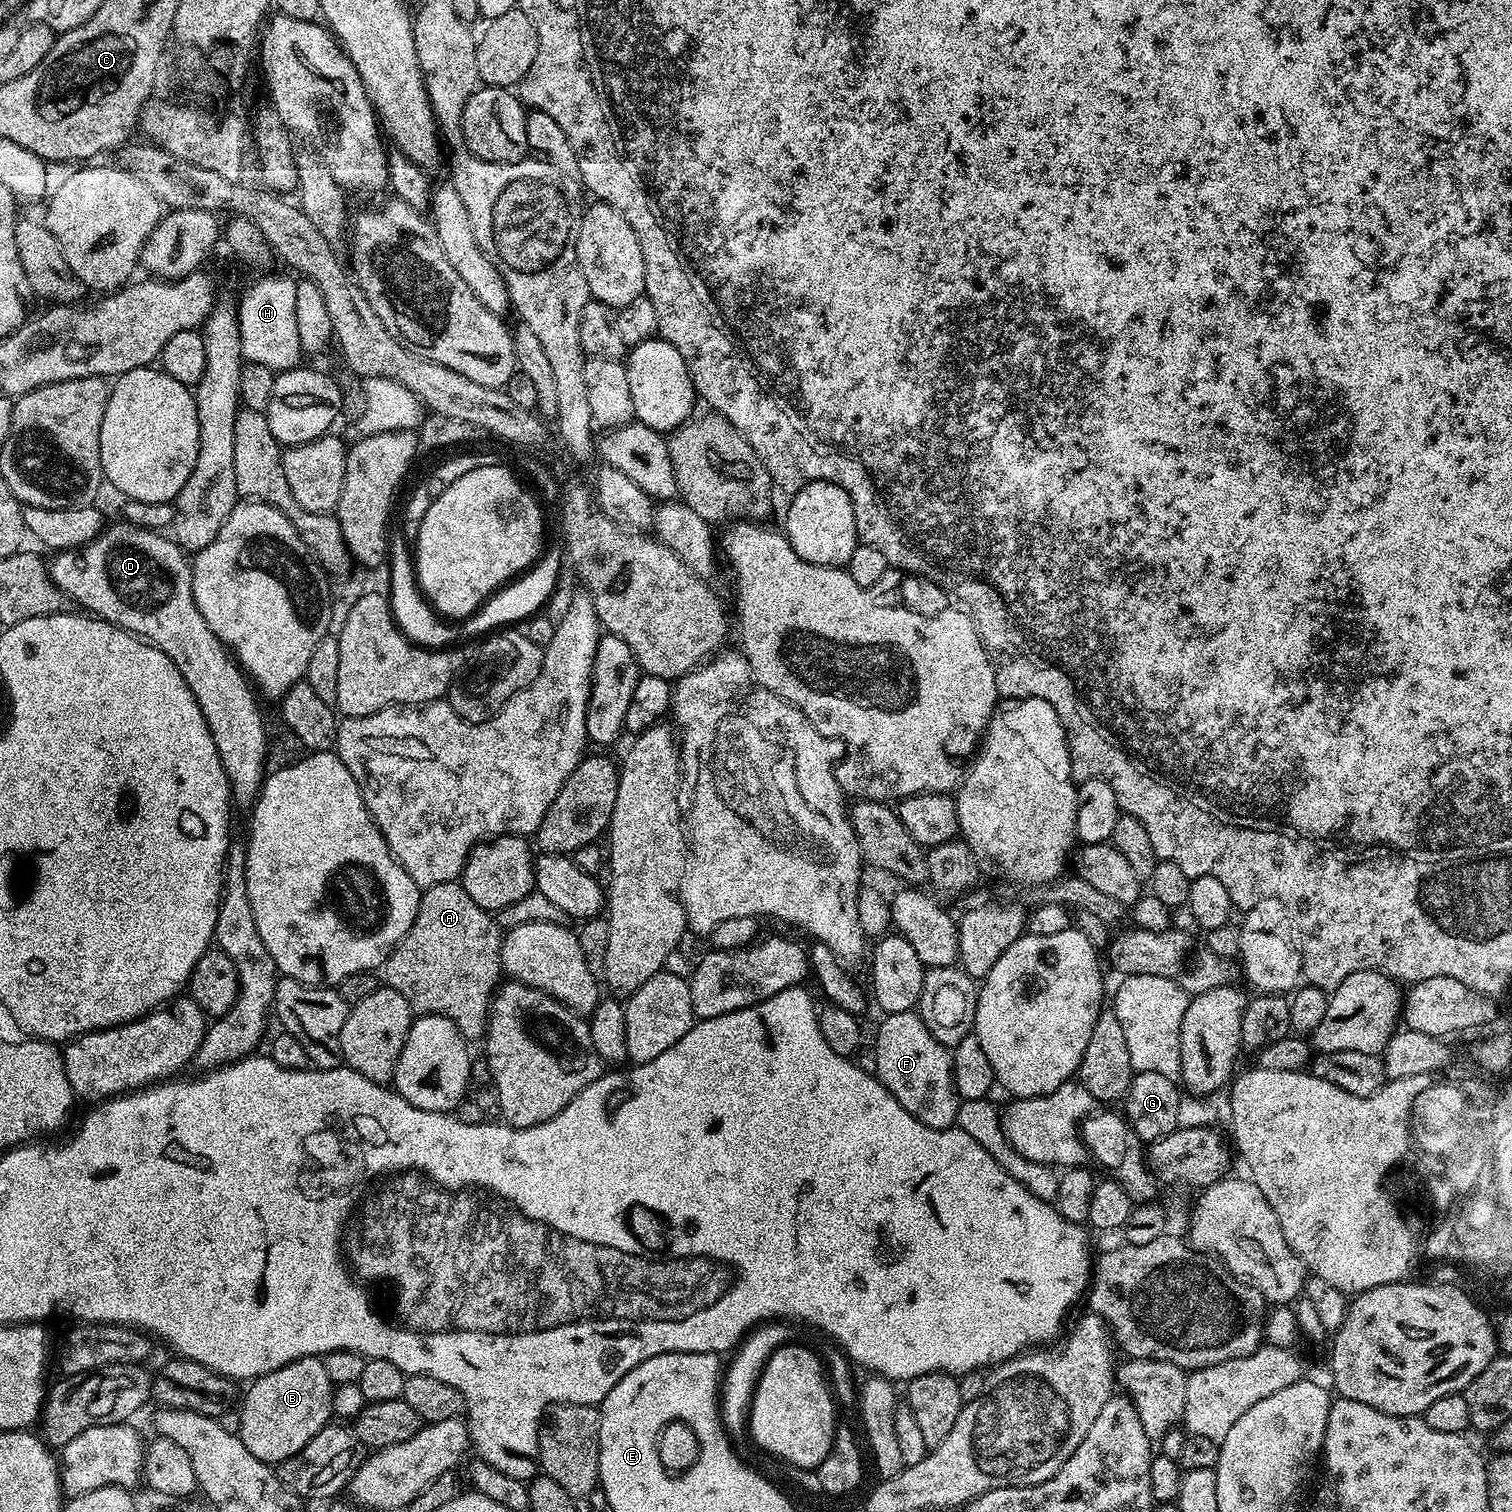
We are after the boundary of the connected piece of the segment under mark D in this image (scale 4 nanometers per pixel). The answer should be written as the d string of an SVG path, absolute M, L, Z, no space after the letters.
M127 522L119 523L109 523L99 536L81 548L55 553L51 557L53 560L50 560L52 581L67 592L69 601L76 603L77 600L85 613L105 620L107 624L125 628L141 640L147 640L162 650L170 662L174 662L178 674L182 674L186 686L190 686L190 694L194 694L198 710L202 710L206 718L210 738L214 738L218 758L228 779L231 803L235 807L237 804L240 808L251 810L256 806L260 788L266 779L264 768L268 755L268 732L264 728L264 716L256 705L257 693L250 687L245 673L224 643L216 637L214 630L210 630L210 626L206 626L206 618L202 618L194 602L192 565L185 550L174 539L160 532L151 532L148 528L139 528Z

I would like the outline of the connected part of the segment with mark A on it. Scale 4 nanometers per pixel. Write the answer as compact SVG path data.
M459 882L430 886L420 893L418 914L410 930L382 965L383 983L402 994L413 1013L450 1018L465 1040L479 1041L488 1031L488 1010L492 1006L492 997L502 983L501 939L502 930L496 925L493 913L482 910L482 906L478 906L478 902L466 894Z

